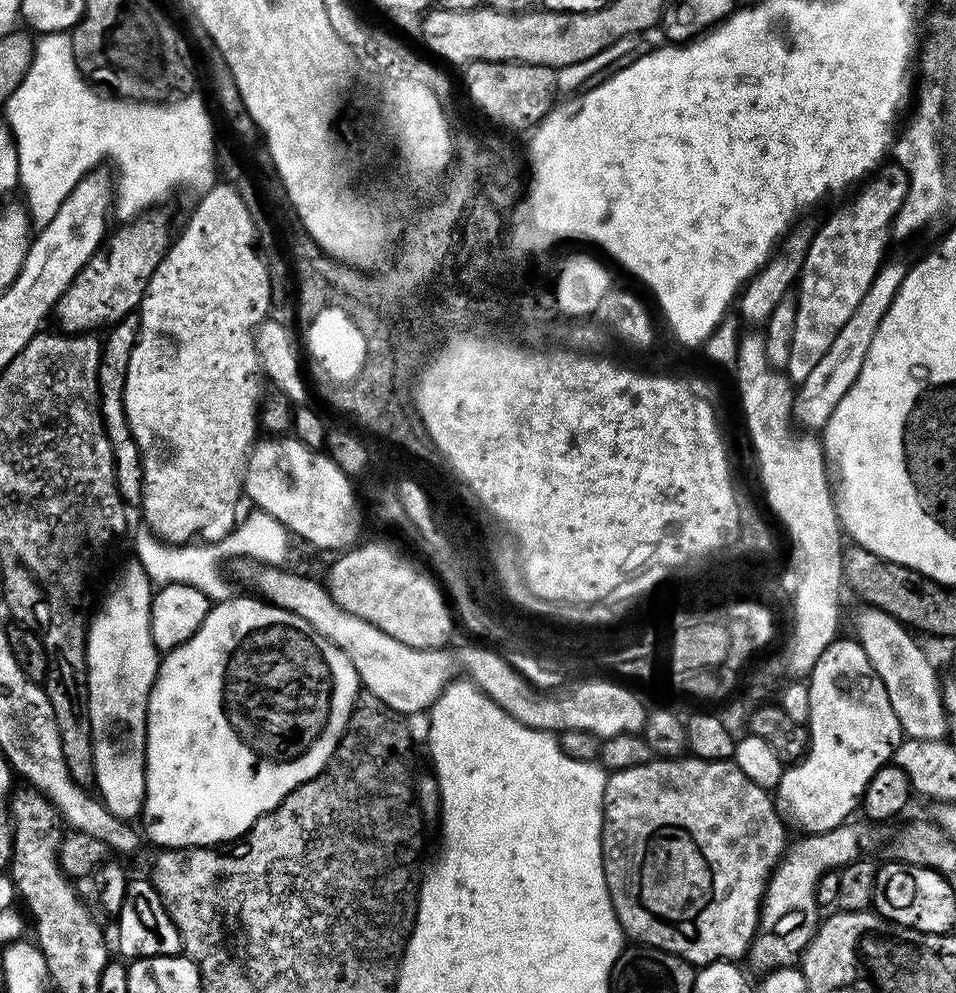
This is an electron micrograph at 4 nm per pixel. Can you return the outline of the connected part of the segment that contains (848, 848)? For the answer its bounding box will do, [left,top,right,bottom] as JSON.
[746,822,860,974]

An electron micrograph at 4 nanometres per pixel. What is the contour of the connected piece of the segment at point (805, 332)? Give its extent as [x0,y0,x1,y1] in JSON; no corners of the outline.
[786,162,908,381]

